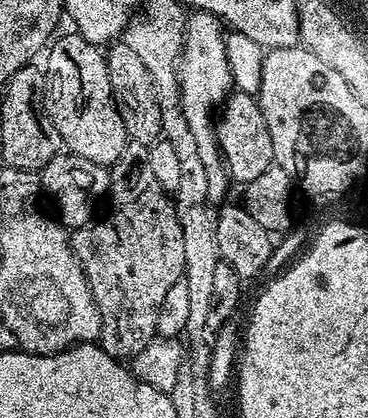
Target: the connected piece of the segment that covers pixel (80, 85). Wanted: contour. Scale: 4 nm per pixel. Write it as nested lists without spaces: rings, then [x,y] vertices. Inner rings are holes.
[[[77,33],[70,34],[60,34],[45,51],[47,112],[70,154],[110,168],[119,160],[129,140],[109,85],[107,57],[96,44],[85,41]]]

